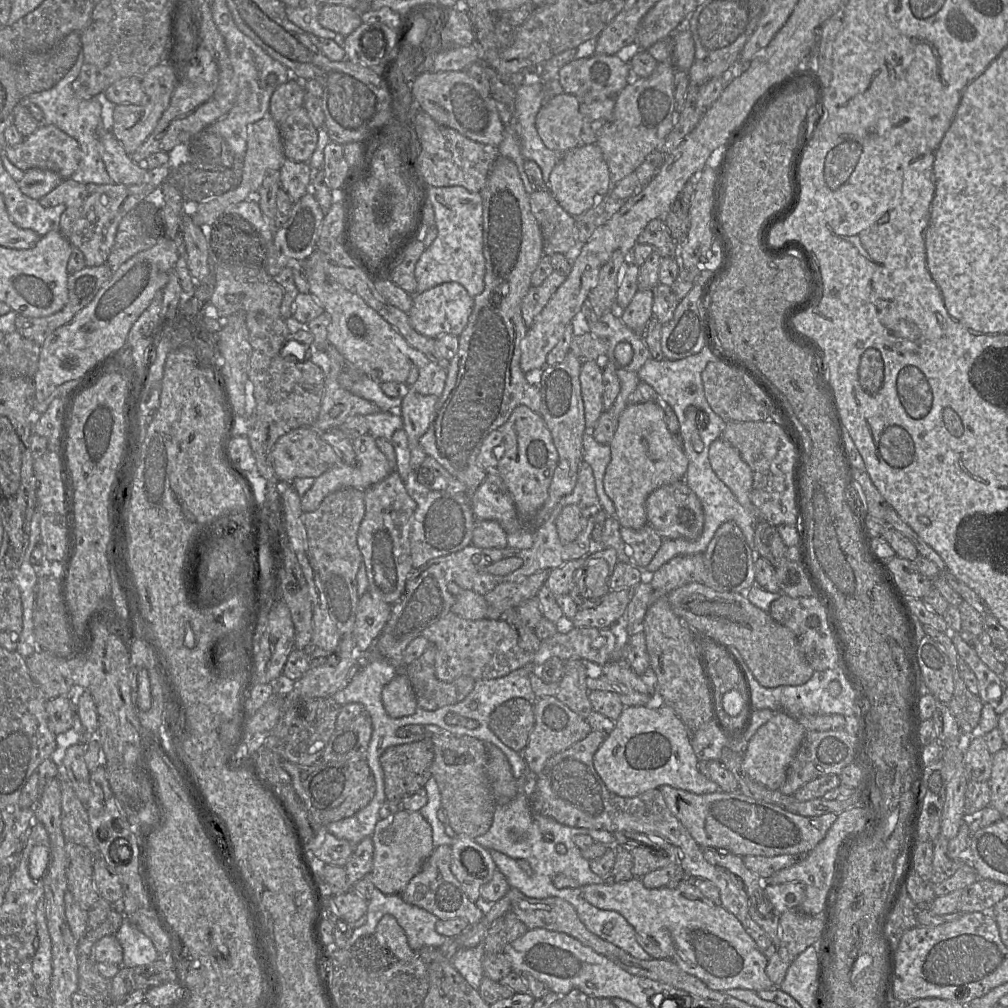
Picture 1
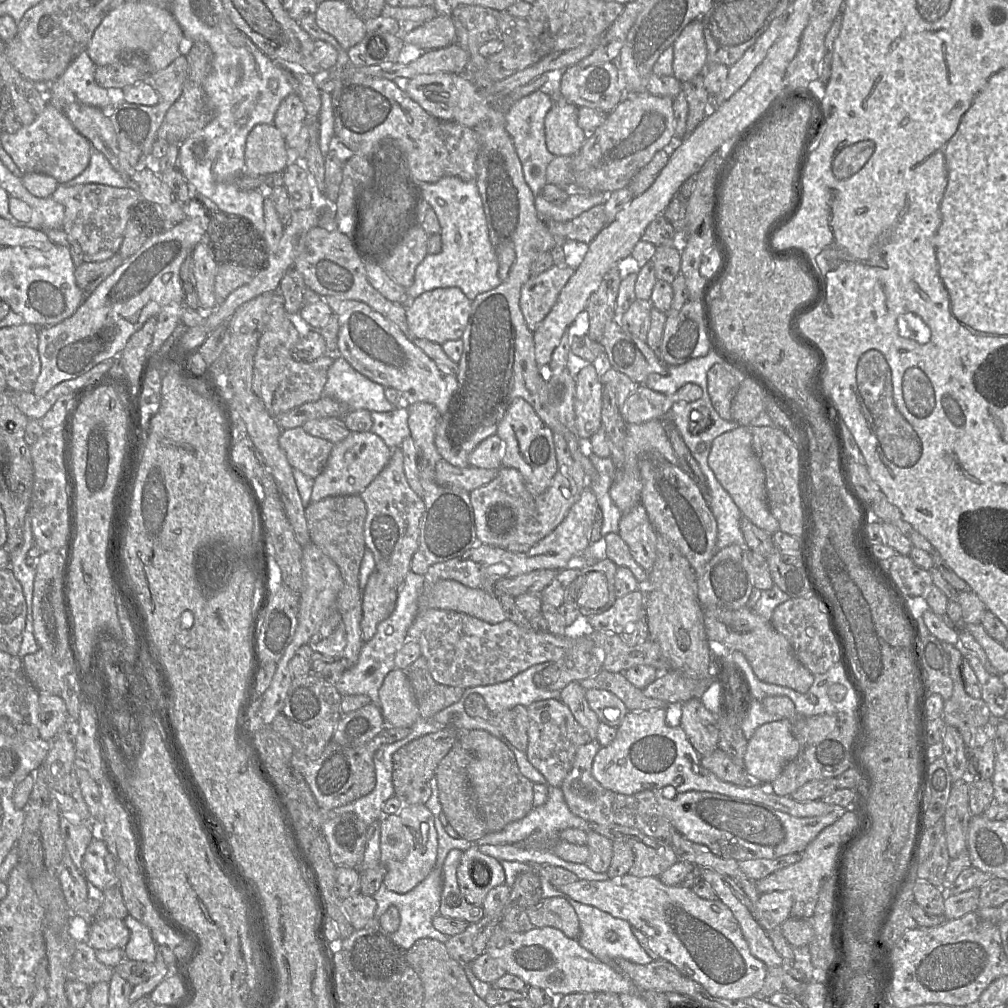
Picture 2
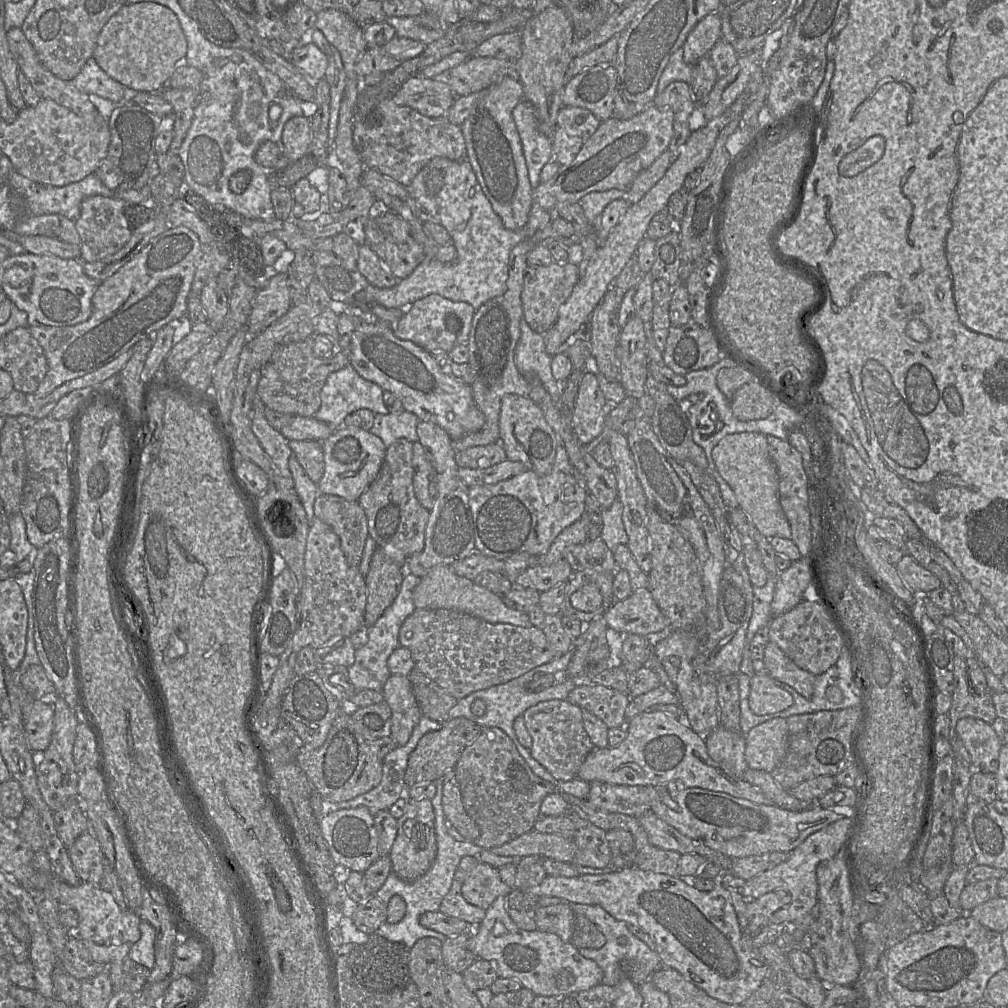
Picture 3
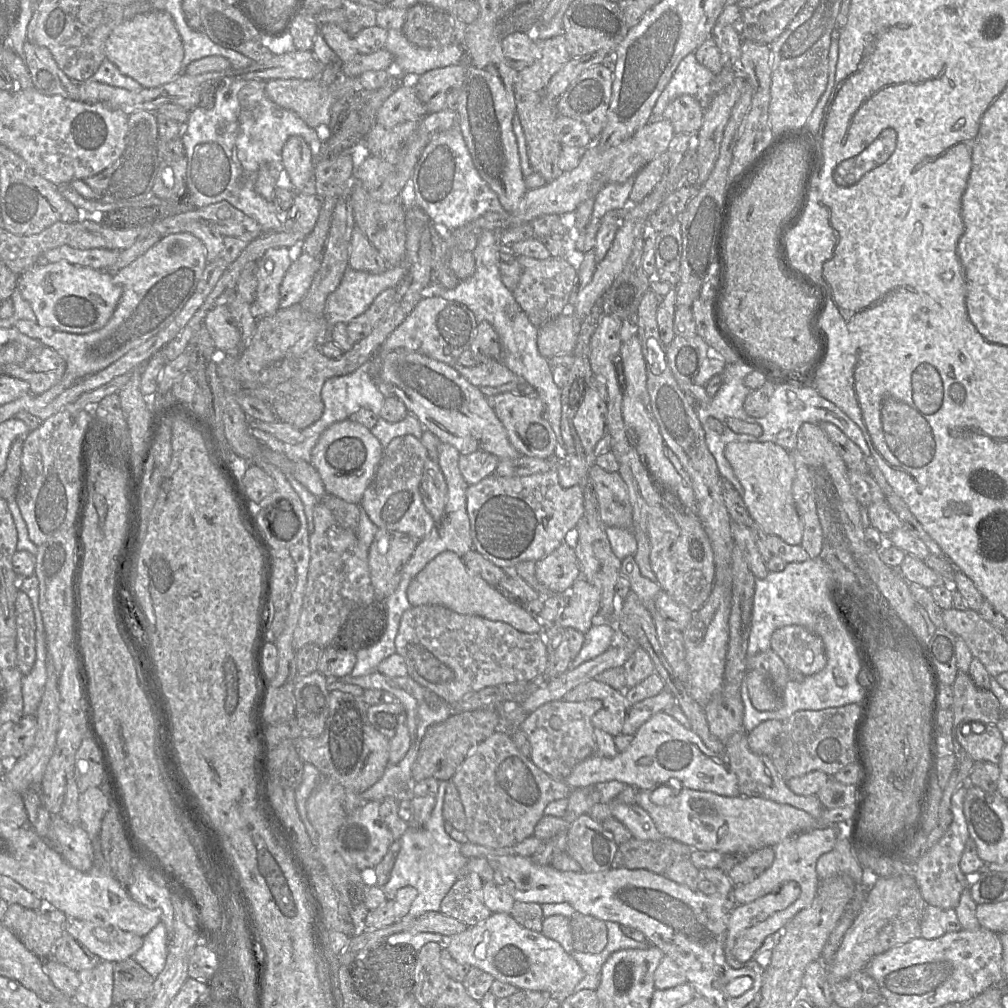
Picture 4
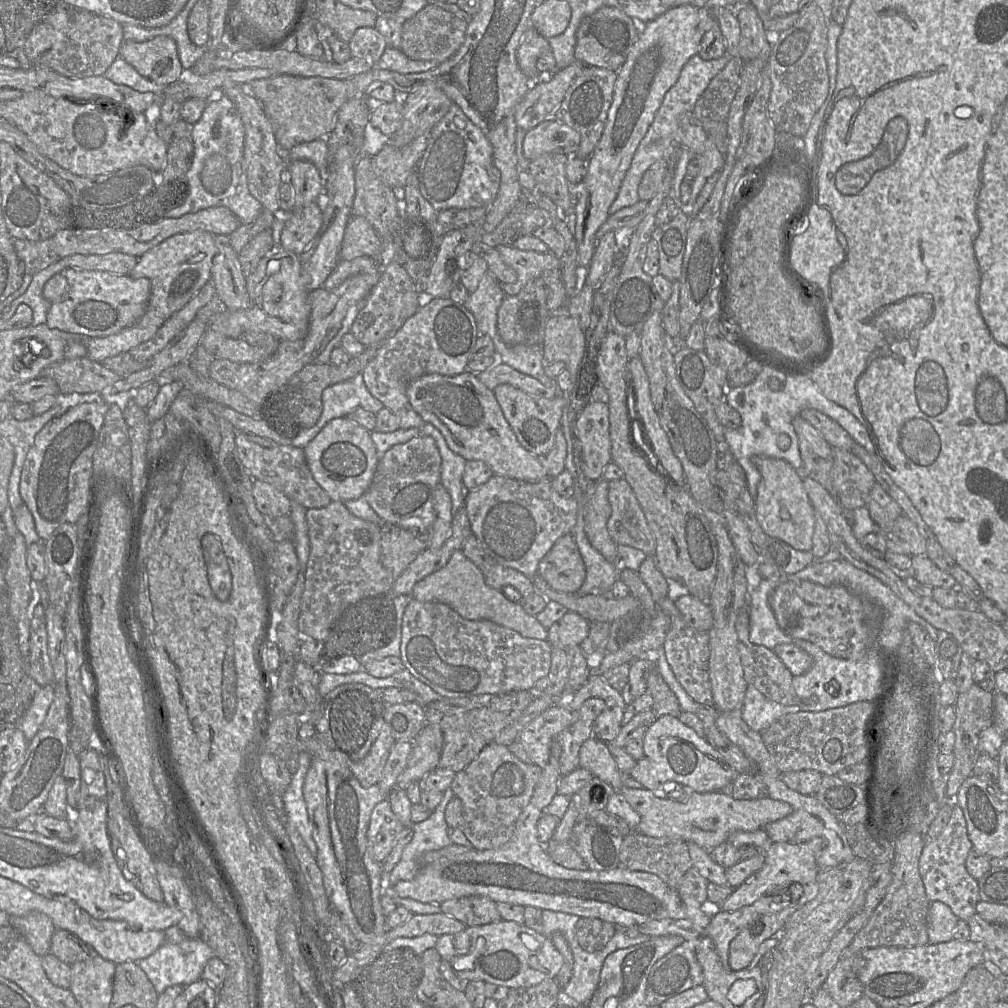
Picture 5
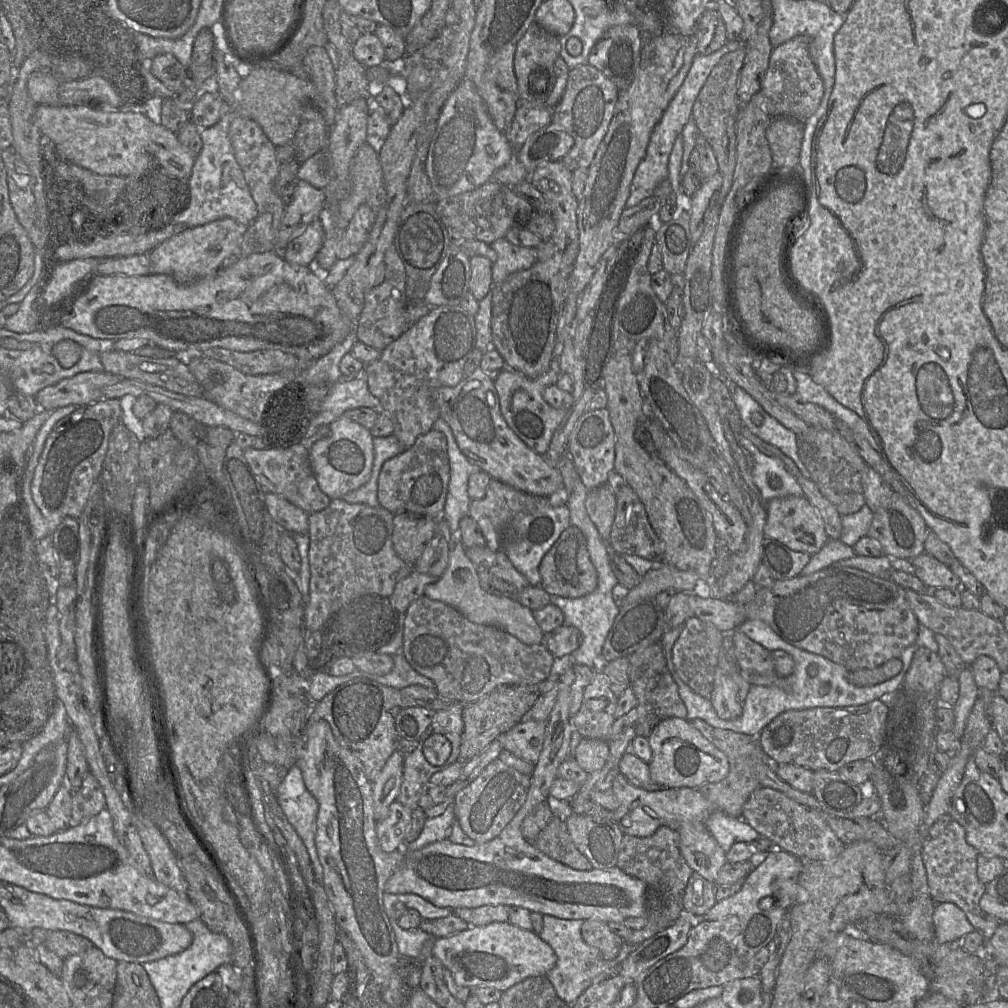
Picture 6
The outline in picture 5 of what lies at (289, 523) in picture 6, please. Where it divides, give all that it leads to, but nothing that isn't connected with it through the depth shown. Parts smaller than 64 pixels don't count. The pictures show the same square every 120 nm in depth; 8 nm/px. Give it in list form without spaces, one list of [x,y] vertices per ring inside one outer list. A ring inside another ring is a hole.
[[[255,479],[252,492],[256,507],[264,517],[289,515],[292,501],[271,484]]]

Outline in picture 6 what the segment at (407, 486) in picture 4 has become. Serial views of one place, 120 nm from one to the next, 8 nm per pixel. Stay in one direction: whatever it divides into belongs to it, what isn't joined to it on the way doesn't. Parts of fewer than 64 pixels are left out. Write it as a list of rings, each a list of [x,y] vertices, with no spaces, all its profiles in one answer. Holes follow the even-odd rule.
[[[437,430],[419,436],[415,443],[384,462],[378,477],[377,498],[380,506],[392,514],[412,512],[439,518],[443,515],[450,480],[447,439]]]

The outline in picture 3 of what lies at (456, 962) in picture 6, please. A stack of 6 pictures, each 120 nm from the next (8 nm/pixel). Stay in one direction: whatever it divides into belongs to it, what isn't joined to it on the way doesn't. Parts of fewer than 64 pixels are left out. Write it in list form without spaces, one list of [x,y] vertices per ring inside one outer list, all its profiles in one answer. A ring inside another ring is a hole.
[[[498,896],[485,911],[484,919],[468,941],[468,949],[479,959],[489,961],[498,977],[517,979],[535,995],[557,998],[602,983],[603,970],[595,961],[583,957],[570,941],[564,942],[556,934],[538,929],[526,931],[518,928],[507,912],[507,896]]]

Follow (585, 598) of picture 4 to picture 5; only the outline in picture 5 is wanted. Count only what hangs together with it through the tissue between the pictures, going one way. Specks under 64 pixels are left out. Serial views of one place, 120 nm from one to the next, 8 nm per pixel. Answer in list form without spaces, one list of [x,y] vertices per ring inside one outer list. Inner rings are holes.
[[[568,611],[548,629],[547,641],[552,648],[566,650],[580,645],[588,637],[590,622],[575,612]]]

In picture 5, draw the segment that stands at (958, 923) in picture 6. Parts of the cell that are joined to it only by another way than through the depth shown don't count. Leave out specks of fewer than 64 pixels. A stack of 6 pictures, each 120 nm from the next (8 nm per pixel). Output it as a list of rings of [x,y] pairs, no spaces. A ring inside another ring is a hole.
[[[943,902],[930,903],[927,915],[929,944],[948,942],[954,939],[954,932],[959,918]]]

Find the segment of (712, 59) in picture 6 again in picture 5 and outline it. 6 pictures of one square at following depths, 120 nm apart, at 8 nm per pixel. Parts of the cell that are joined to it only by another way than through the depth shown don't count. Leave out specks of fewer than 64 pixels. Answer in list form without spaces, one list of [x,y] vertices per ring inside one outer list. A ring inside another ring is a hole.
[[[698,54],[692,56],[681,70],[677,82],[665,94],[661,106],[659,107],[652,124],[645,137],[640,142],[631,166],[621,183],[617,197],[609,208],[609,214],[636,204],[640,201],[638,187],[644,173],[660,159],[669,156],[676,145],[676,131],[678,129],[679,116],[687,111],[693,111],[696,102],[708,87],[710,81],[725,67],[732,57],[724,54],[722,57],[713,60],[703,60]]]

